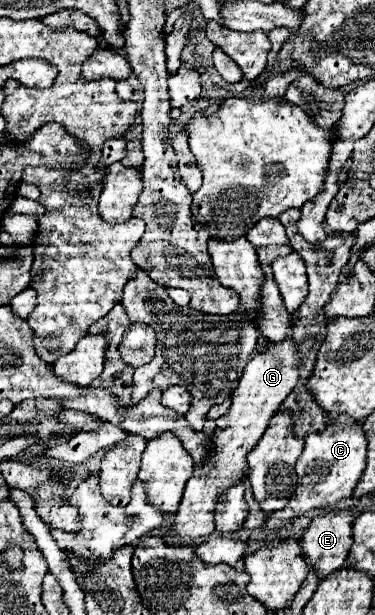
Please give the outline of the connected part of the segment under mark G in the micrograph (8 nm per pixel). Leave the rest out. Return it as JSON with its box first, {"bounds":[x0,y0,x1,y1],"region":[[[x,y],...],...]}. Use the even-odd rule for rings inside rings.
{"bounds":[172,328,300,540],"region":[[[292,328],[288,330],[288,336],[282,340],[282,344],[266,342],[264,352],[256,352],[254,358],[248,362],[236,390],[232,392],[230,410],[216,420],[218,428],[212,434],[214,452],[212,456],[208,456],[208,464],[194,466],[194,474],[186,484],[180,508],[174,514],[174,524],[172,524],[176,538],[196,540],[210,536],[216,530],[214,526],[216,498],[224,488],[244,478],[248,466],[246,454],[258,444],[264,430],[268,428],[268,422],[278,412],[282,400],[290,394],[290,390],[298,382],[298,362],[300,362],[300,350],[296,340],[292,338]]]}

